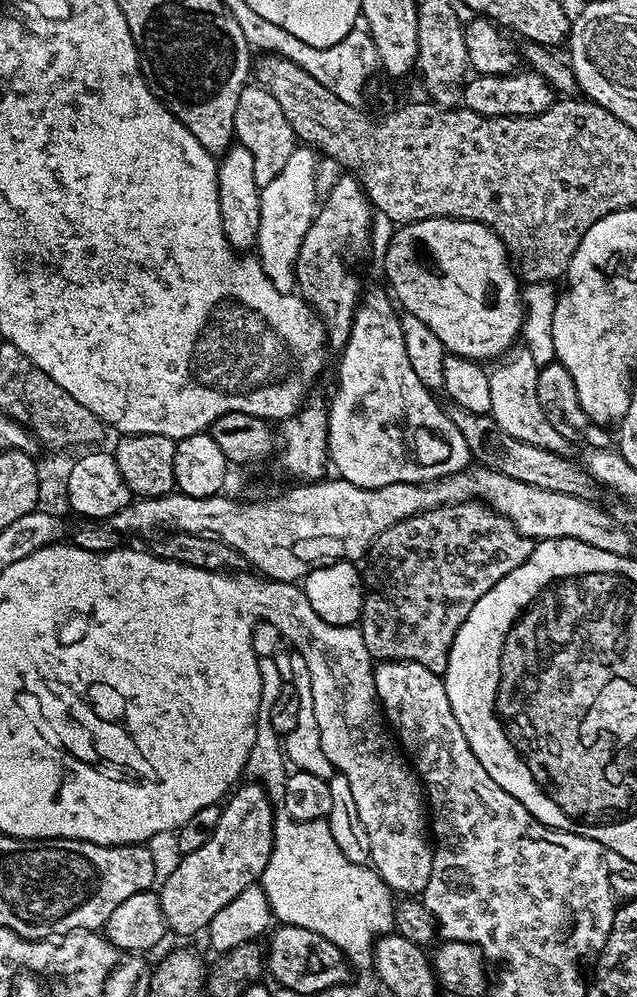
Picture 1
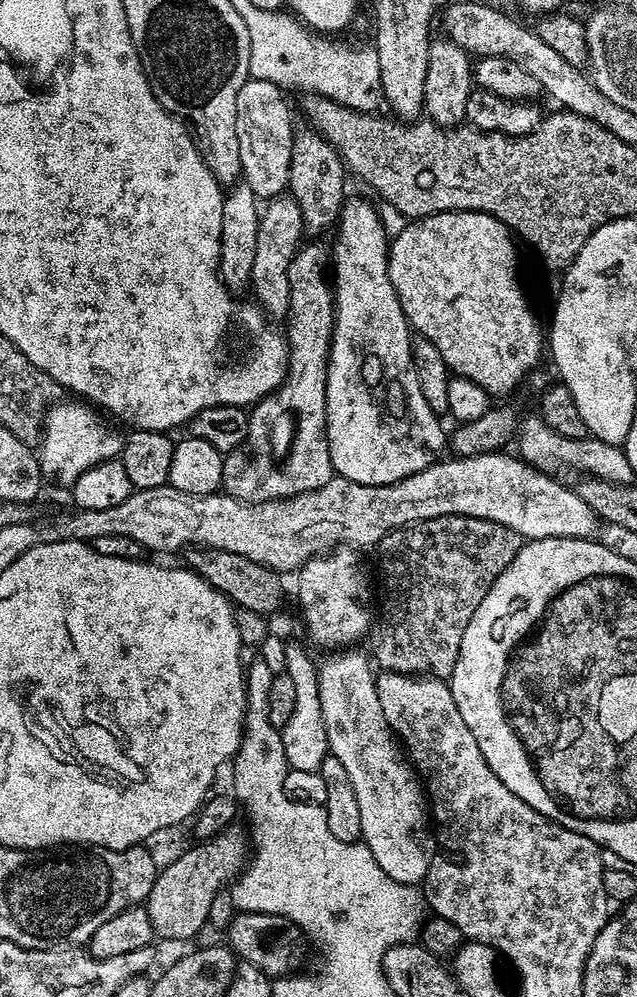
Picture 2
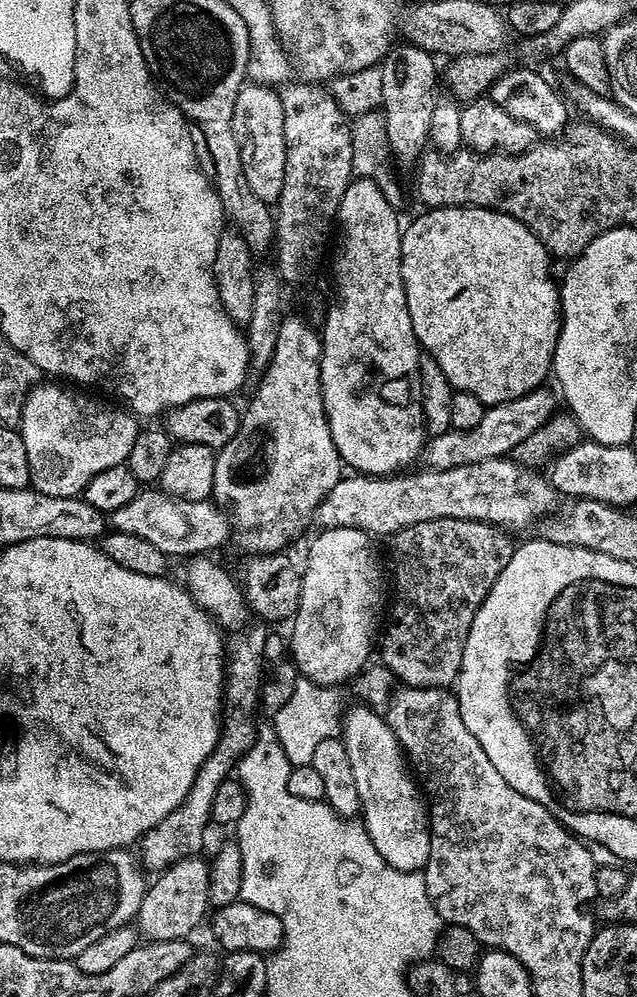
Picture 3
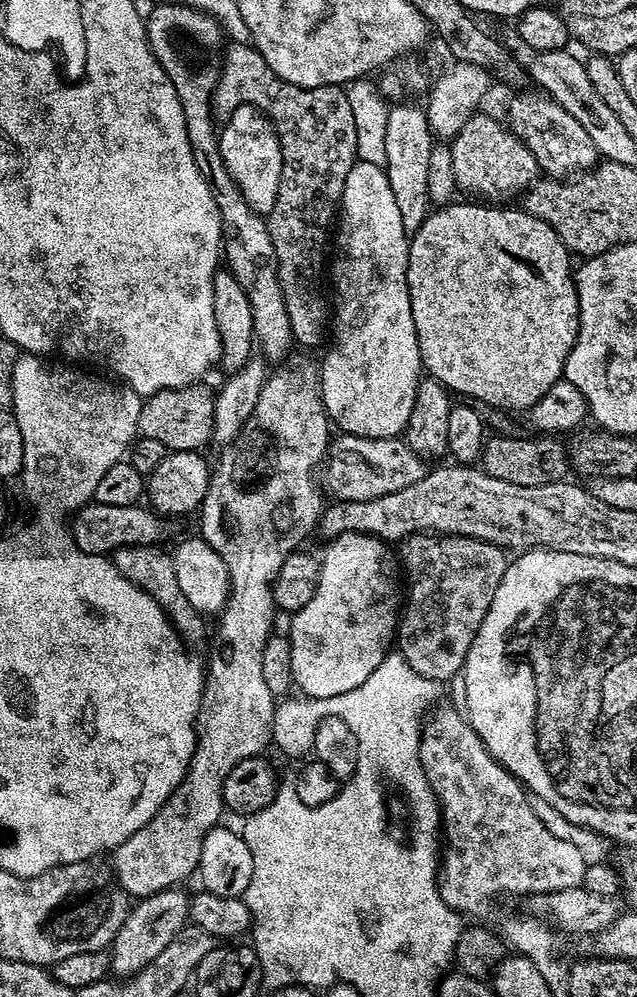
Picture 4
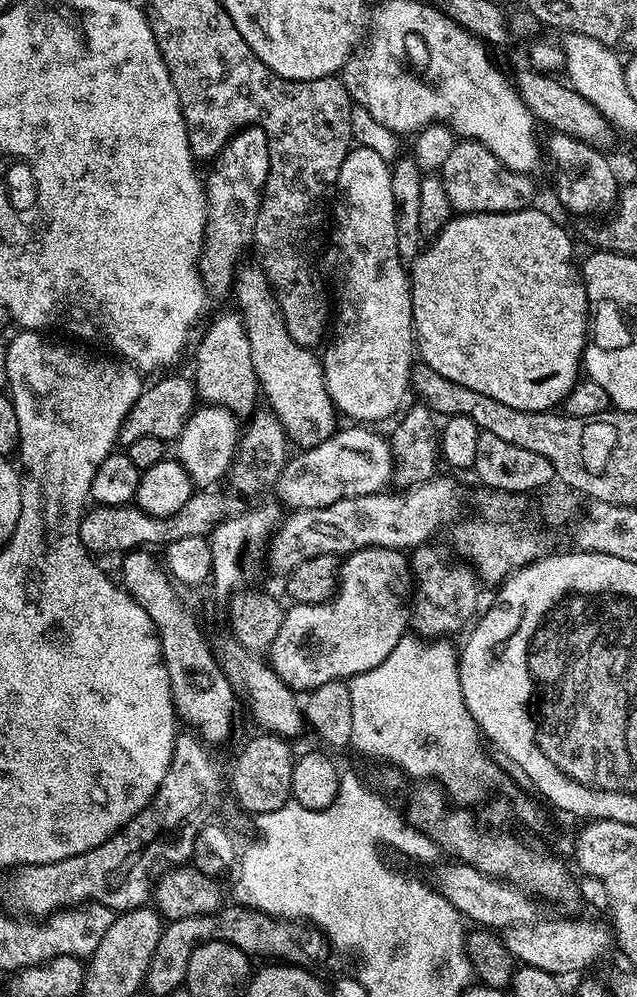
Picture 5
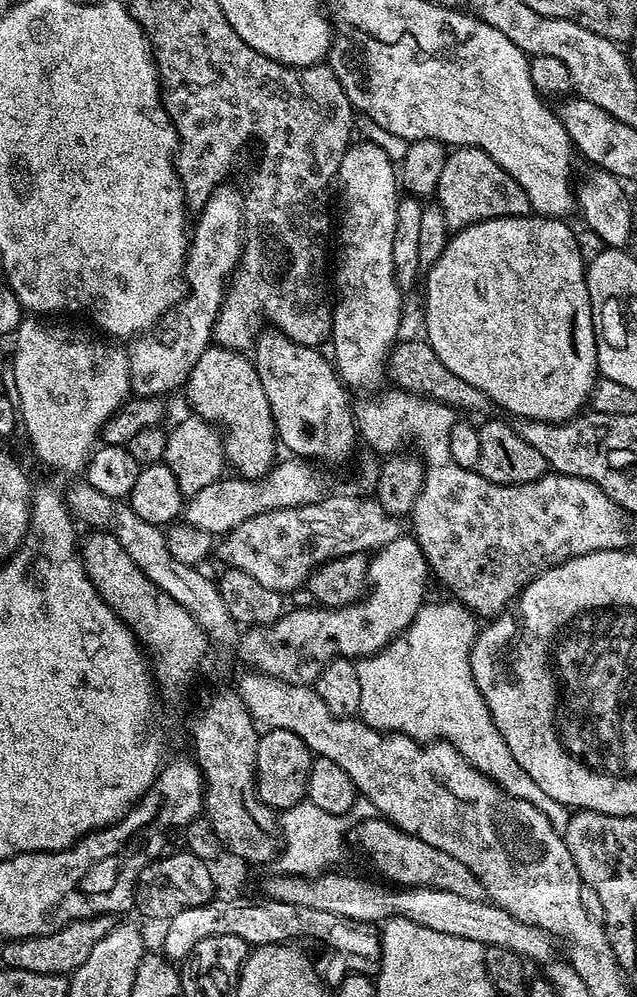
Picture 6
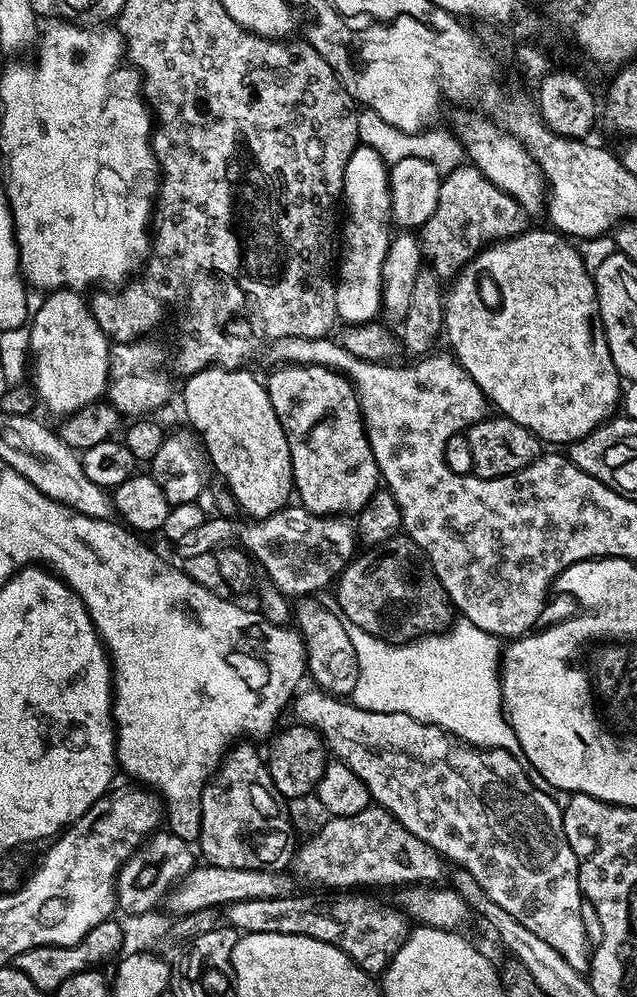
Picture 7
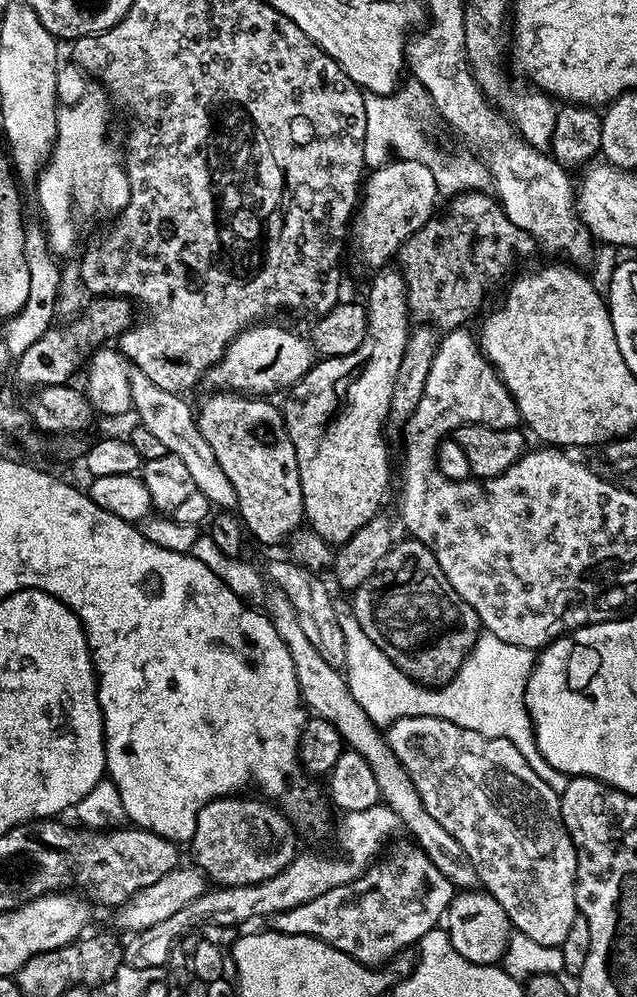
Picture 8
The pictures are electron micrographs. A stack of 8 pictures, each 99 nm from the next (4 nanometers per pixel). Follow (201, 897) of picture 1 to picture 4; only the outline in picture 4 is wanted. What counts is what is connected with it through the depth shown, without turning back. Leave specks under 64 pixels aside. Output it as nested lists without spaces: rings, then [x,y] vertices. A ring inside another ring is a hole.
[[[174,887],[168,888],[164,892],[156,892],[153,896],[143,897],[137,903],[140,905],[137,908],[135,905],[129,911],[110,945],[111,971],[120,975],[117,977],[133,976],[138,970],[142,970],[150,962],[154,962],[154,958],[158,958],[158,954],[162,954],[162,950],[166,950],[166,946],[170,946],[174,937],[189,923],[188,902],[190,896],[189,893],[180,891],[184,890]]]

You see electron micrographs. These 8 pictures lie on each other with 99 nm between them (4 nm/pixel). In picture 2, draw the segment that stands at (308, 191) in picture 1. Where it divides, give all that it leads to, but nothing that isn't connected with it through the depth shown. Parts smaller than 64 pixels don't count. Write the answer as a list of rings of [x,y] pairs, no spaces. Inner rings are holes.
[[[291,194],[273,196],[263,205],[258,226],[258,251],[254,254],[254,270],[252,271],[251,291],[256,291],[255,303],[269,317],[287,317],[288,303],[290,302],[290,282],[288,271],[290,262],[296,257],[297,248],[301,247],[302,210]],[[260,303],[260,304],[258,304]],[[272,315],[272,316],[271,316]]]

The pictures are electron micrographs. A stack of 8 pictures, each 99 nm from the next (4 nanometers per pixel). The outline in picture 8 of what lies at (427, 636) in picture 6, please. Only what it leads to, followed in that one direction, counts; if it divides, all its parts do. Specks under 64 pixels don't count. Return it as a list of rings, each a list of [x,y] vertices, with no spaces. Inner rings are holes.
[[[347,599],[335,601],[334,614],[338,614],[342,638],[346,638],[344,668],[350,693],[376,725],[387,726],[404,716],[433,716],[466,730],[478,730],[483,736],[506,738],[522,749],[533,743],[532,718],[524,705],[524,691],[536,664],[533,649],[510,646],[510,642],[502,642],[502,638],[481,631],[475,648],[455,676],[443,686],[429,686],[394,666],[394,662],[366,638],[366,630],[358,626],[358,618]]]

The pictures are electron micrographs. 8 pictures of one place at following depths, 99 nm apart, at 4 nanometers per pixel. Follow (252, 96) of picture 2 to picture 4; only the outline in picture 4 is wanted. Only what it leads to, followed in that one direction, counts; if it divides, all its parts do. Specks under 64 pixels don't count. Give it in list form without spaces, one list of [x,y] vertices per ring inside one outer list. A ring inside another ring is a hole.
[[[243,104],[238,106],[238,110],[234,110],[229,120],[223,121],[218,135],[222,162],[230,178],[236,183],[236,189],[242,194],[242,198],[246,198],[246,202],[255,212],[267,214],[270,210],[274,210],[274,202],[278,202],[278,182],[282,178],[282,150],[271,120],[254,106]]]

